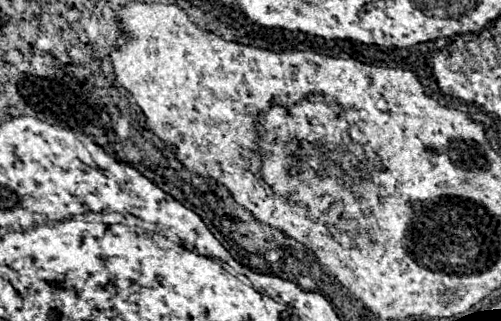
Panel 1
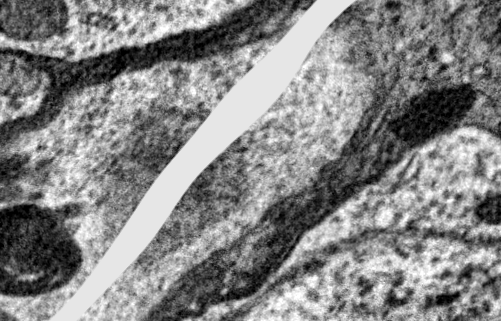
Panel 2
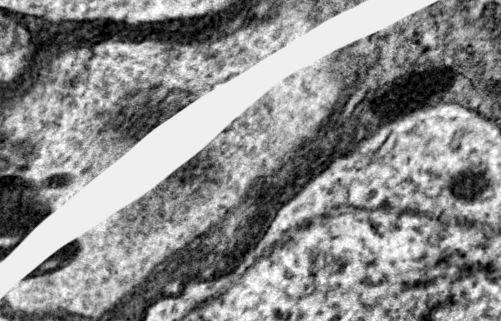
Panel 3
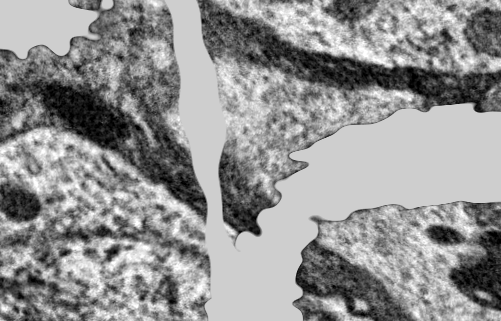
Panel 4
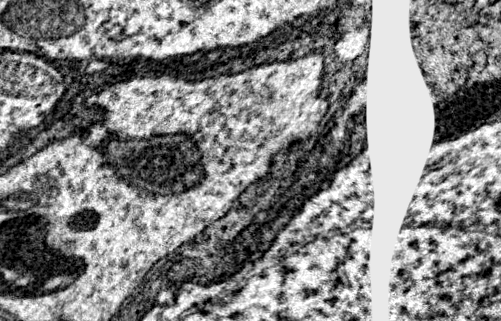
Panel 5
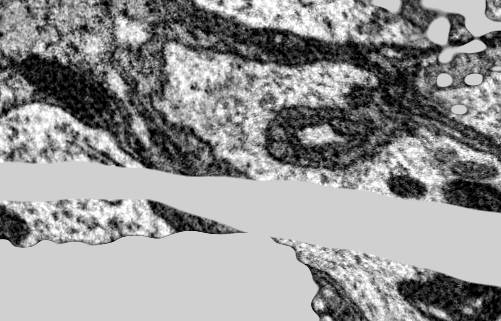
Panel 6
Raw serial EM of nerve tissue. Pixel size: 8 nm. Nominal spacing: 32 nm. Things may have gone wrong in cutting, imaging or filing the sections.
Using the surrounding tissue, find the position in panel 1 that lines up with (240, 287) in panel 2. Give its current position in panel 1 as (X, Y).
(260, 263)

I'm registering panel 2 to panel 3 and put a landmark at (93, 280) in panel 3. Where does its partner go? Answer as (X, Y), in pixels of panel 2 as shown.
(113, 304)

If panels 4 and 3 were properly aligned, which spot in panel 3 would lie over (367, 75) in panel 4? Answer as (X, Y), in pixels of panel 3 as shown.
(155, 34)

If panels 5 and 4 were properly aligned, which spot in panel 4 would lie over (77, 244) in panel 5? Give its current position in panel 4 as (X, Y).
(456, 258)

